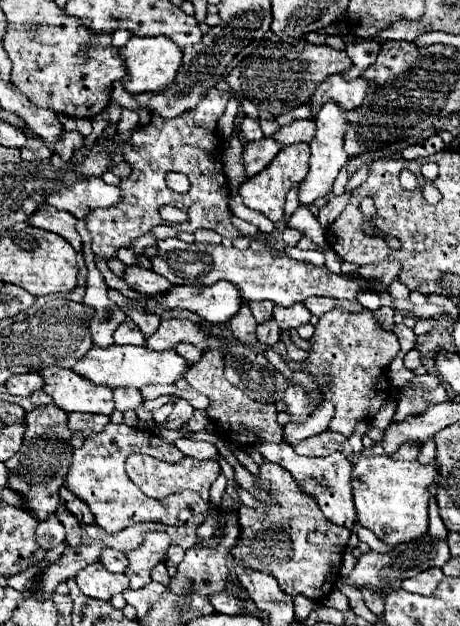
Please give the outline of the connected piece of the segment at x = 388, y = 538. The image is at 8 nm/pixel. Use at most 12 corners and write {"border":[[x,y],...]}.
{"border":[[360,458],[358,520],[382,542],[428,530],[438,464]]}

